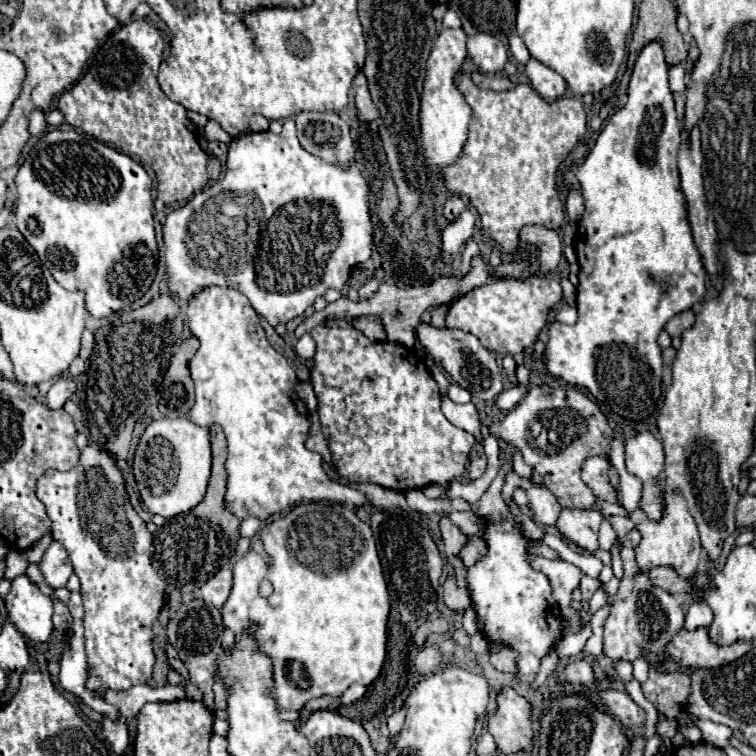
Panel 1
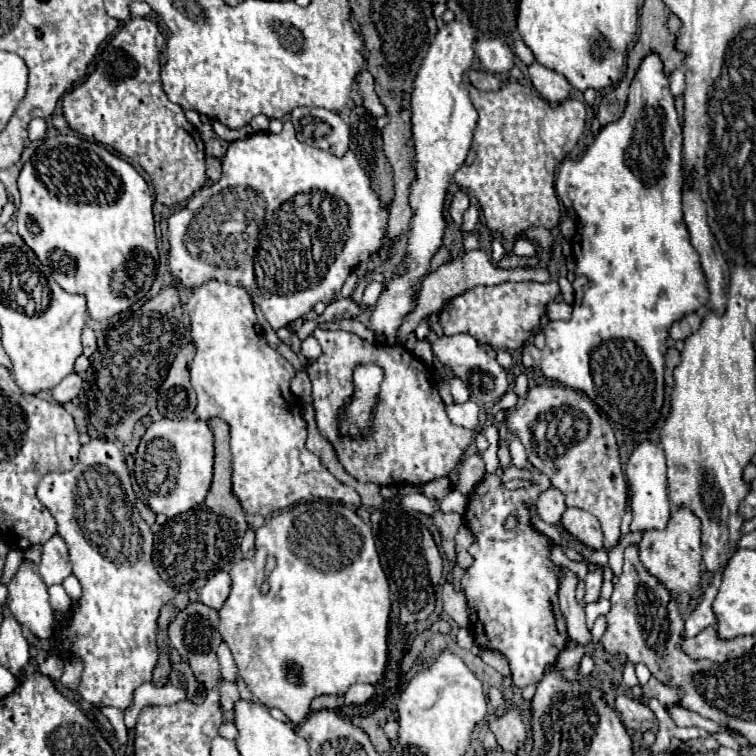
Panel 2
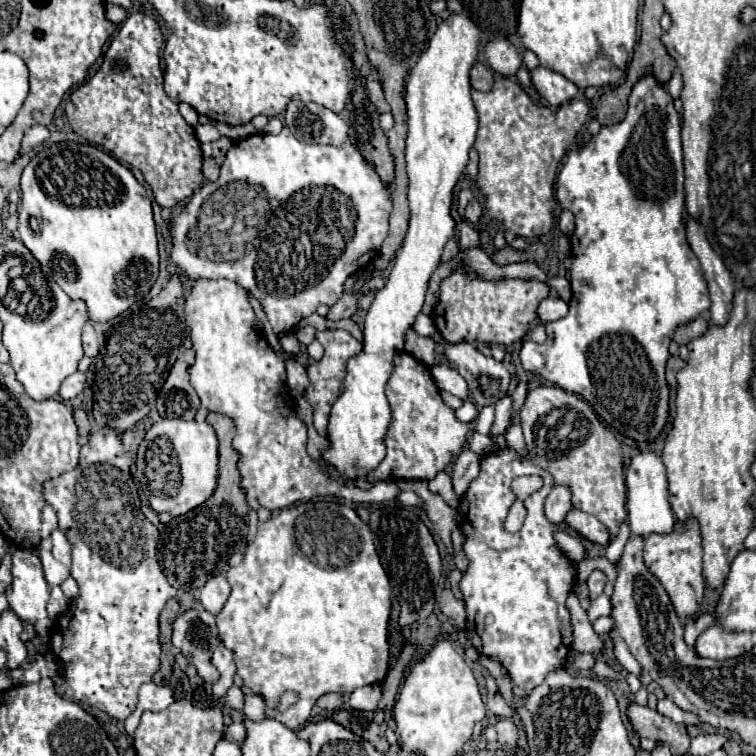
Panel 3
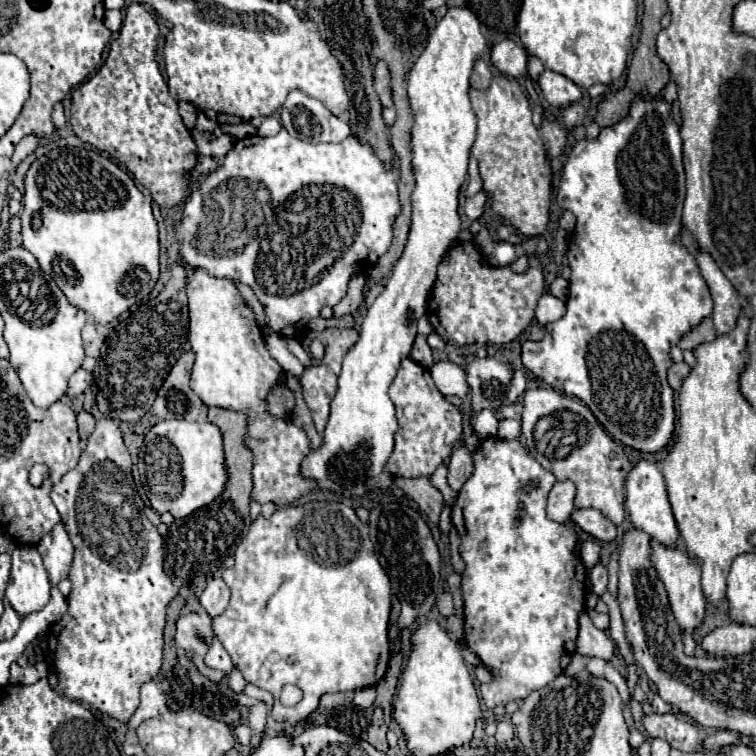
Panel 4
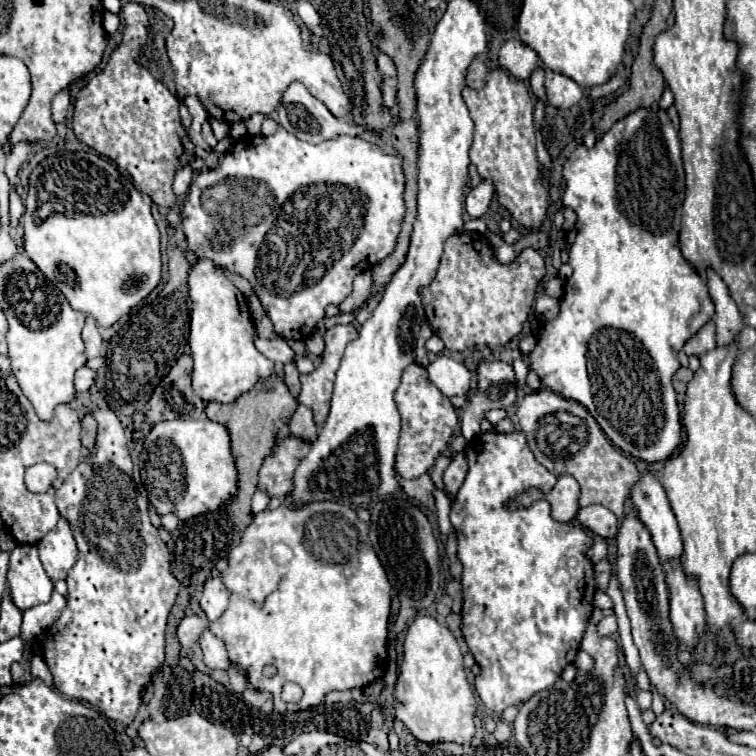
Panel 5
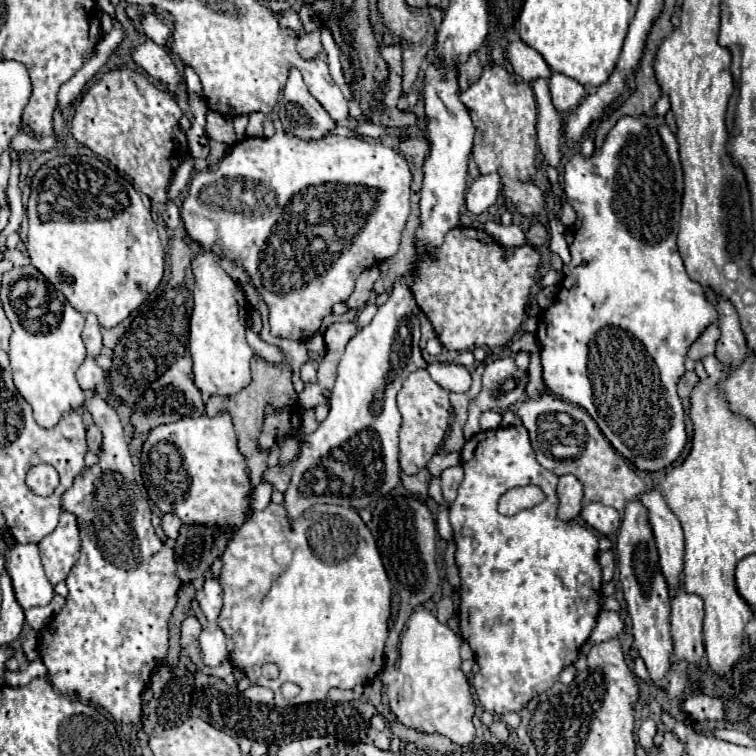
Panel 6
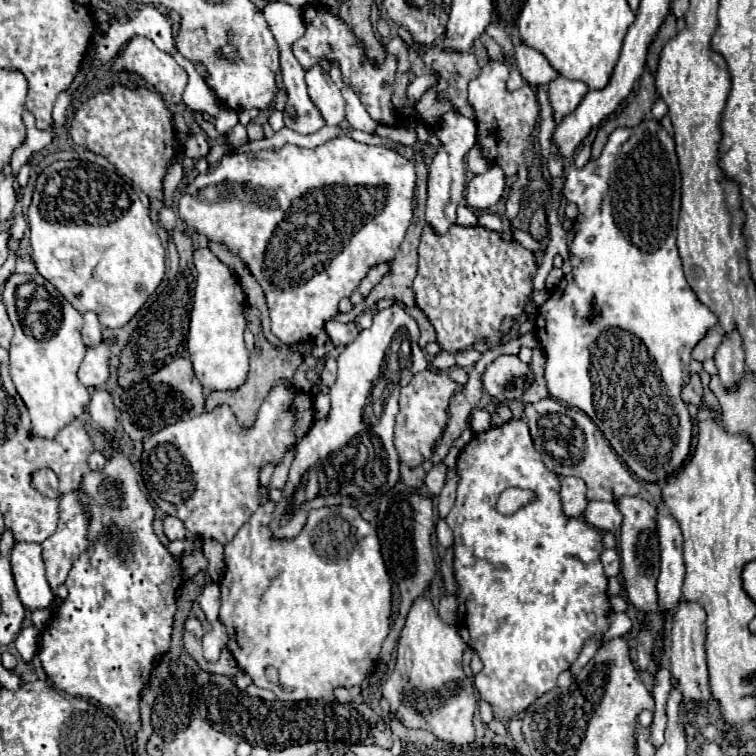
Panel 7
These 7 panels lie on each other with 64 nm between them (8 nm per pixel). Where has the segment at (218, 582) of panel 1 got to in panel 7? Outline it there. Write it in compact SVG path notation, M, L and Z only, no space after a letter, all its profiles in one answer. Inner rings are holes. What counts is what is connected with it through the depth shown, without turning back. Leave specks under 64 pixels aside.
M206 584L200 598L198 598L200 608L204 610L208 622L216 622L218 620L218 610L220 610L220 590L216 584Z

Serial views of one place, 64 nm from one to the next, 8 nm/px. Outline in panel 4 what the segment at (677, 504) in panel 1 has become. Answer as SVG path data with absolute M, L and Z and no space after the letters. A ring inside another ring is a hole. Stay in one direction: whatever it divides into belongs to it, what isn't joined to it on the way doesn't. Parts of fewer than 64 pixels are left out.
M652 540L652 548L654 548L652 560L654 560L654 566L658 570L660 580L666 586L672 614L674 614L676 622L680 624L682 634L692 634L696 628L702 626L704 606L706 606L706 600L702 596L702 588L700 588L700 564L696 560L690 560L682 548L670 548L668 550L660 544L656 544L654 540Z

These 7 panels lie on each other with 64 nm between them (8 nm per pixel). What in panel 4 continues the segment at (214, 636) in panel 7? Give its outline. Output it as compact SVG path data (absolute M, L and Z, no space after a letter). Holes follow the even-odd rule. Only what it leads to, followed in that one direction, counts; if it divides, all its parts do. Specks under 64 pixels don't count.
M212 640L210 648L208 648L208 652L206 652L206 666L208 666L208 668L218 668L218 670L224 672L225 676L222 684L220 684L220 691L227 691L229 689L227 681L228 672L234 668L234 664L232 664L228 652L224 650L224 646L222 646L218 640Z

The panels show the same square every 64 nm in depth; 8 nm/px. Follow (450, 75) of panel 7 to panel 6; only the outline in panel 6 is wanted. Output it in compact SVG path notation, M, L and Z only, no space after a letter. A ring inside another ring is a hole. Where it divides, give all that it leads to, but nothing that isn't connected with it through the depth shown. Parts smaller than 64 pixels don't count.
M470 54L464 64L458 64L458 88L460 88L460 92L468 90L468 86L474 80L478 80L480 72L482 72L482 64L476 58L476 54Z

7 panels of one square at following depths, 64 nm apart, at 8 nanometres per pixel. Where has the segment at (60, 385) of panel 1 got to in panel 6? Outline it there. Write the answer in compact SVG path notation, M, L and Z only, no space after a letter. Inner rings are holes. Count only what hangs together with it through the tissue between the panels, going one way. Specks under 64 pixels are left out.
M86 356L82 366L78 368L76 372L76 378L78 378L78 384L84 388L84 390L94 390L96 384L100 384L104 378L106 378L106 372L98 366L96 358L92 356Z

